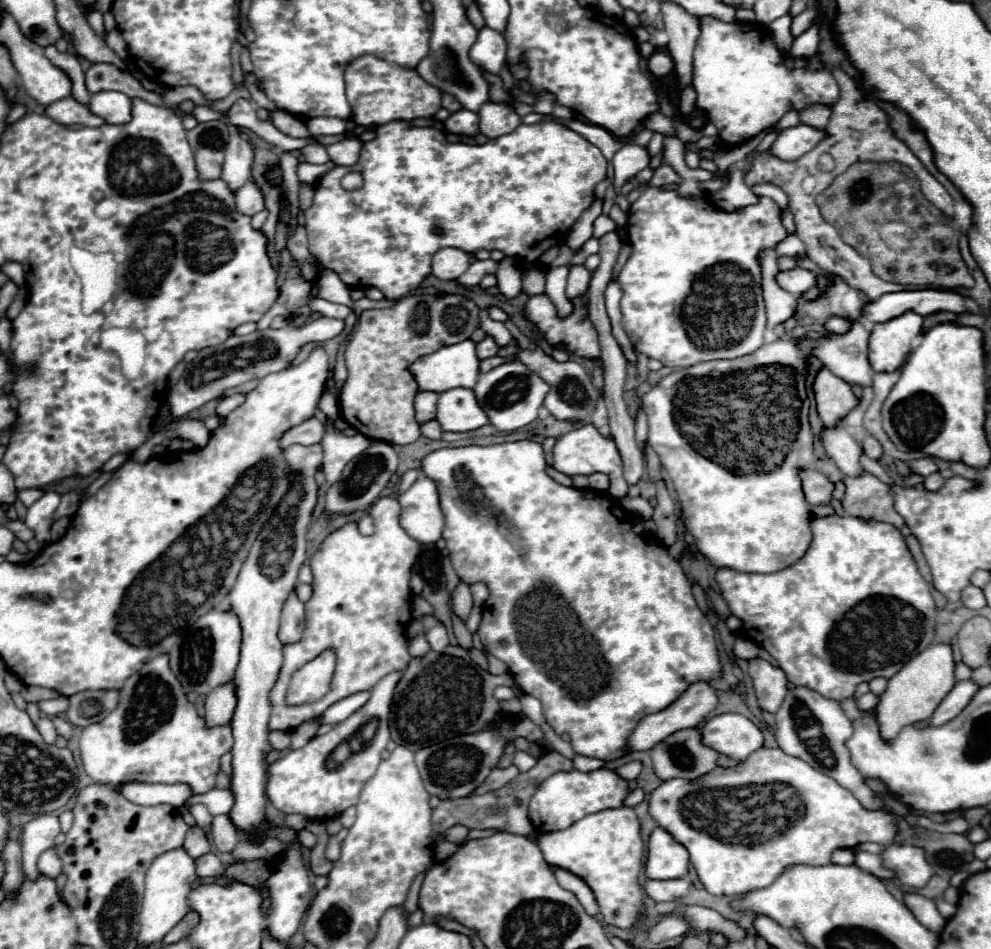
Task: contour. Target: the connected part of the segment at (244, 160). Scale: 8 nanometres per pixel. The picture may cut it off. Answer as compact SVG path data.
M229 126L229 130L231 130L231 140L225 150L221 180L227 182L231 192L237 192L249 180L253 150L251 150L251 144L239 136L239 130L235 126Z

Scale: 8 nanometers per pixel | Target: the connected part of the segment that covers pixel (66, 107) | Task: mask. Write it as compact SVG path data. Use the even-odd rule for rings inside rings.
M63 98L45 108L45 116L55 120L57 124L83 124L83 126L101 126L105 124L99 116L93 116L87 106L77 104L73 98Z

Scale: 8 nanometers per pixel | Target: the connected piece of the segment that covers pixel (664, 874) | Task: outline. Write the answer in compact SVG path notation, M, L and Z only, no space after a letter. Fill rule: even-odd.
M657 826L649 838L649 856L645 864L647 878L657 880L683 878L687 876L687 868L689 868L687 850L681 844L677 844L669 836L669 832Z

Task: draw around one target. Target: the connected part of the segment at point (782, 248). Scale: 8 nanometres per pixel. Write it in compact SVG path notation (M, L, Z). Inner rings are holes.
M787 234L785 240L781 240L781 242L775 246L775 252L777 252L779 256L797 258L797 256L805 254L805 244L803 244L795 234Z

